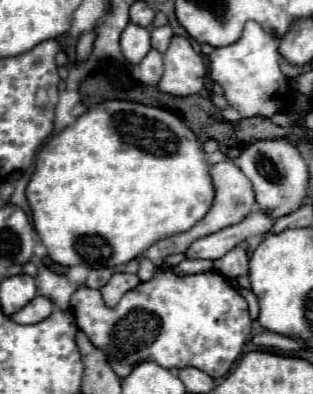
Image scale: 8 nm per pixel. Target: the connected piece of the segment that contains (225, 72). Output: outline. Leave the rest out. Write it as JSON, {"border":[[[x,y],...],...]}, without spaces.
{"border":[[[247,22],[241,40],[231,46],[215,48],[209,56],[211,78],[223,88],[225,98],[233,104],[235,110],[241,112],[243,118],[249,116],[265,116],[285,110],[287,96],[291,92],[289,80],[279,70],[279,54],[277,54],[279,40],[261,30],[257,22]]]}

